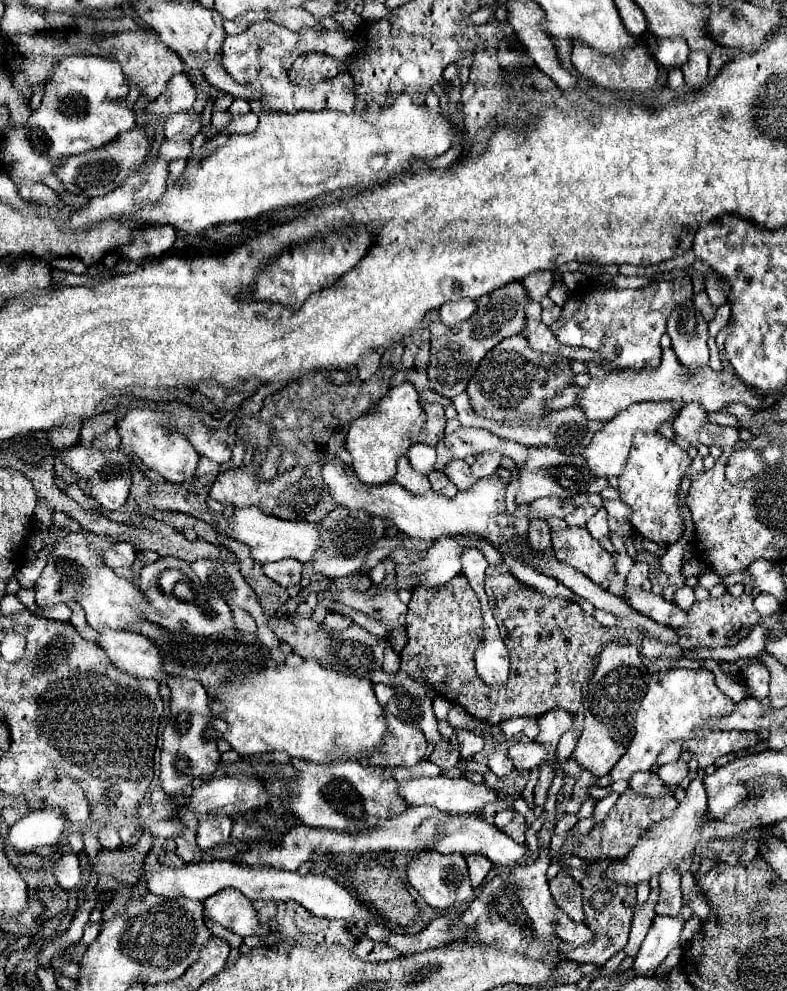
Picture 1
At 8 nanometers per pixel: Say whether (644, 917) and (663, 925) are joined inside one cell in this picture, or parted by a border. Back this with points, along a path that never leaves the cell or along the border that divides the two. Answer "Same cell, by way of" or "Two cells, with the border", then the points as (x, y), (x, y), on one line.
Two cells, with the border (636, 956), (657, 915)

